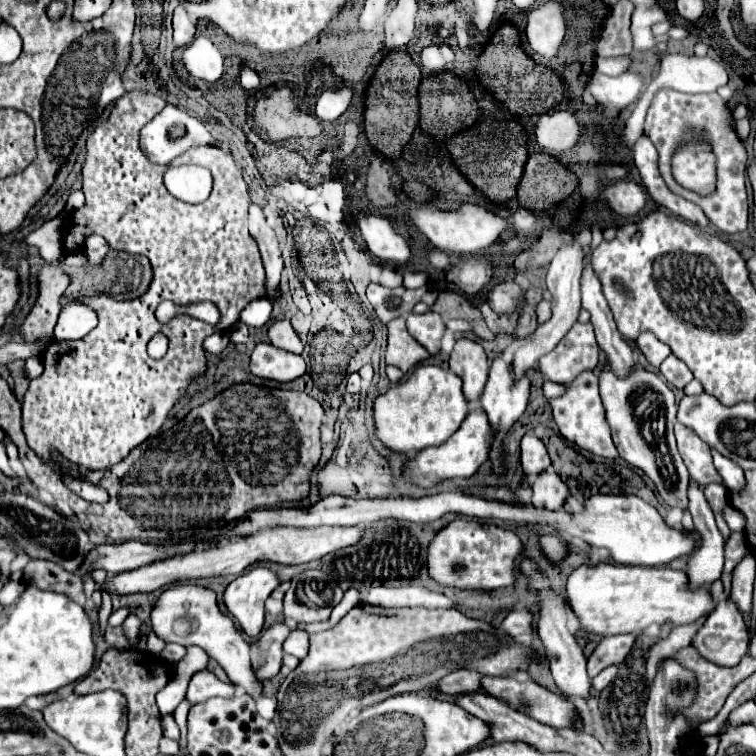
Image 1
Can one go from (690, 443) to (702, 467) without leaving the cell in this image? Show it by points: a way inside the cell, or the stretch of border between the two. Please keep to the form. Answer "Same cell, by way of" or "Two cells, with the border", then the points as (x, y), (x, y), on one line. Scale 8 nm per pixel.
Same cell, by way of (694, 455)

